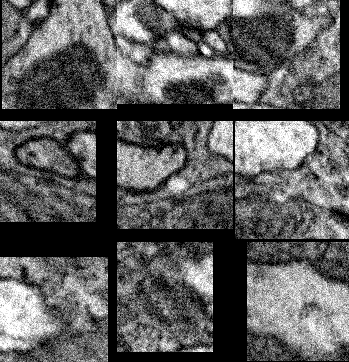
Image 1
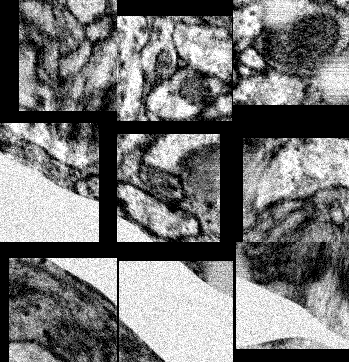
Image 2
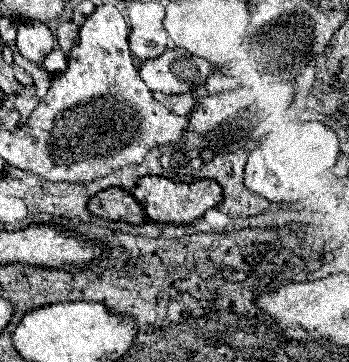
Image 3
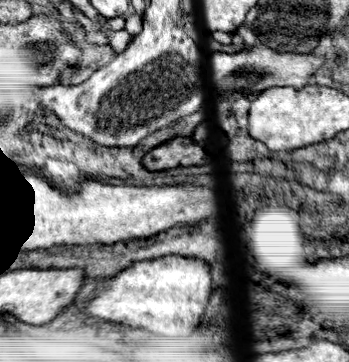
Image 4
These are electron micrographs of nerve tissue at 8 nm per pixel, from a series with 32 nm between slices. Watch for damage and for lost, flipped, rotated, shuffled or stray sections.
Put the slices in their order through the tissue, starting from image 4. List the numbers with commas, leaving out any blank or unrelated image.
4, 3, 1, 2

